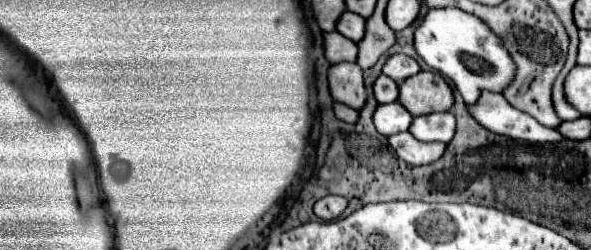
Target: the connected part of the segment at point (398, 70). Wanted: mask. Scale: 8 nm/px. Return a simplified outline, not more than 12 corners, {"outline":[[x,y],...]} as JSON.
{"outline":[[394,54],[382,72],[396,84],[418,74],[420,66],[406,54]]}

